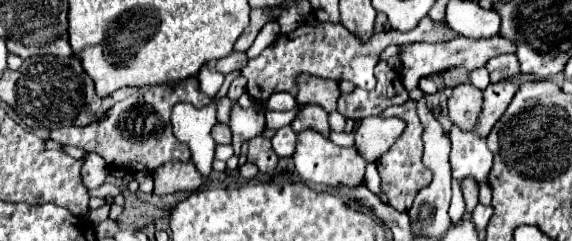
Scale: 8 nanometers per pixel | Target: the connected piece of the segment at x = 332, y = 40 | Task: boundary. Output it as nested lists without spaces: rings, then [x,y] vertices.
[[[428,16],[420,20],[412,32],[398,32],[398,30],[382,30],[368,44],[360,44],[356,36],[352,36],[342,24],[318,24],[312,26],[304,22],[298,30],[290,34],[282,34],[272,46],[268,46],[260,56],[252,58],[242,74],[248,80],[248,94],[262,106],[268,102],[268,98],[276,92],[290,92],[294,98],[298,94],[296,78],[300,74],[320,76],[328,80],[350,80],[358,88],[372,90],[376,84],[376,78],[372,74],[372,68],[378,64],[378,56],[382,50],[390,44],[404,44],[404,42],[440,42],[440,40],[452,40],[458,34],[446,26],[446,22],[432,22]]]

